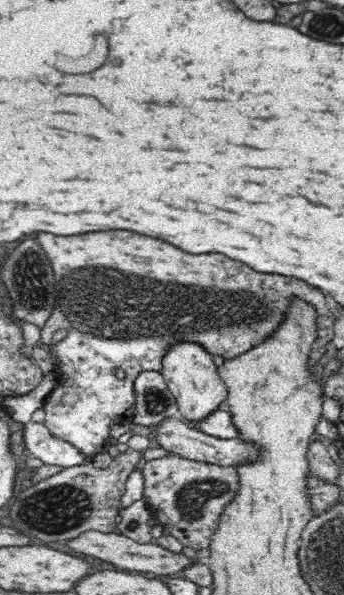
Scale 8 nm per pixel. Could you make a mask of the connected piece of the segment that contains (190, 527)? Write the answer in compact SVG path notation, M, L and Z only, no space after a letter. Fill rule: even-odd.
M175 453L147 461L143 473L143 500L151 510L151 517L162 526L164 534L171 534L183 545L195 551L208 548L213 530L219 524L221 510L236 496L237 472L233 466L224 466L189 460Z

